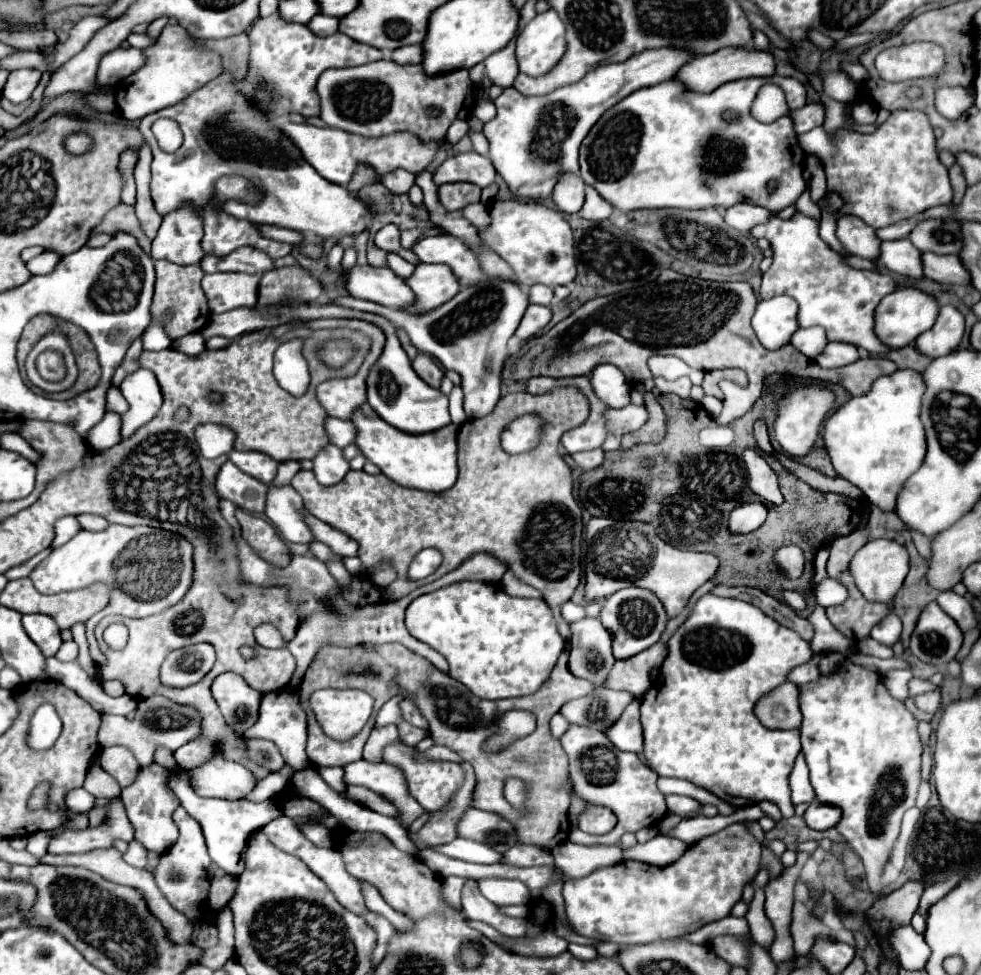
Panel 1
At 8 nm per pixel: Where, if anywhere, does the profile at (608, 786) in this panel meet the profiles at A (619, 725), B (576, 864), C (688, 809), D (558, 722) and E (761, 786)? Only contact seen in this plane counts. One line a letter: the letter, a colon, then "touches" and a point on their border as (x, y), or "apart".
A: touches (618, 747)
B: touches (591, 846)
C: touches (666, 805)
D: touches (565, 731)
E: touches (649, 767)

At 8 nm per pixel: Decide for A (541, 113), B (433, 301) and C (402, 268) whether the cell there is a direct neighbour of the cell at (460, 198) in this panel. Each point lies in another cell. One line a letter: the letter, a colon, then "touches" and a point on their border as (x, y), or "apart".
A: apart
B: apart
C: apart

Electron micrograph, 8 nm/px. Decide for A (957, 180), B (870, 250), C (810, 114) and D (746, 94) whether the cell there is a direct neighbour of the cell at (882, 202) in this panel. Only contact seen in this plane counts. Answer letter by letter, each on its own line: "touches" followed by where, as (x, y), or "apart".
A: touches (950, 185)
B: touches (860, 219)
C: touches (810, 129)
D: touches (800, 146)

